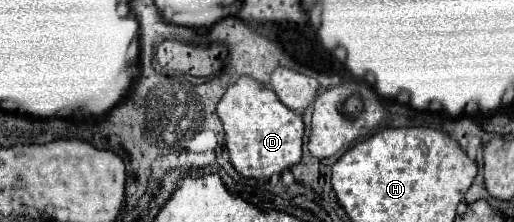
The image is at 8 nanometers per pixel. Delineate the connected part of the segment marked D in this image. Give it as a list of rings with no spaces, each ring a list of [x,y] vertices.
[[[242,75],[234,85],[226,89],[218,101],[216,113],[226,133],[224,145],[230,153],[230,163],[244,177],[272,177],[300,161],[304,137],[302,117],[284,107],[270,87]]]

